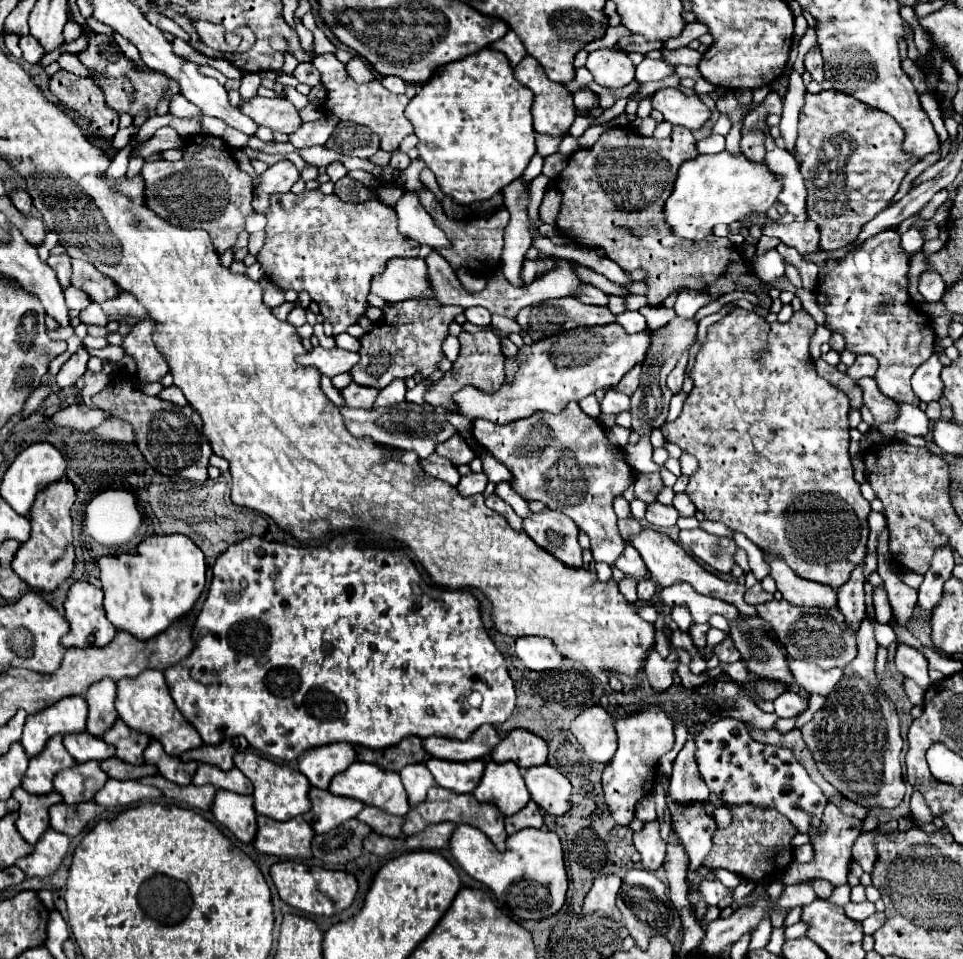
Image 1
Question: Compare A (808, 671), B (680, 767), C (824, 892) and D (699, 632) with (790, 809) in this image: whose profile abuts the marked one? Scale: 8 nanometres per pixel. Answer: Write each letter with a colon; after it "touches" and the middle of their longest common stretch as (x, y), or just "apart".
A: apart
B: touches (696, 760)
C: apart
D: apart

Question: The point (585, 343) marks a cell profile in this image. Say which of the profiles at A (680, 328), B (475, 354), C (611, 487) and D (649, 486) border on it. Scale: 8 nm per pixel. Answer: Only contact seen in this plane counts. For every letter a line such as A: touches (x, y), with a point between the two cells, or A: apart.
A: touches (647, 349)
B: touches (477, 388)
C: touches (526, 416)
D: apart

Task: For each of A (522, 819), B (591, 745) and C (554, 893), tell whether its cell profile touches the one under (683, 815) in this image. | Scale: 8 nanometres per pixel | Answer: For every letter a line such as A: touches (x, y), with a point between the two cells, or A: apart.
A: apart
B: apart
C: apart

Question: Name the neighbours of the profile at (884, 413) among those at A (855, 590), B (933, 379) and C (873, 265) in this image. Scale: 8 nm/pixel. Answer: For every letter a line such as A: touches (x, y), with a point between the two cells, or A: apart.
A: apart
B: apart
C: touches (883, 392)

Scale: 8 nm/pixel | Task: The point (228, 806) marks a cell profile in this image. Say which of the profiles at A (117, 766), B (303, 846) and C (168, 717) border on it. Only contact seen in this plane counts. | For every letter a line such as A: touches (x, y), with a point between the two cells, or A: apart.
A: apart
B: touches (256, 828)
C: apart

